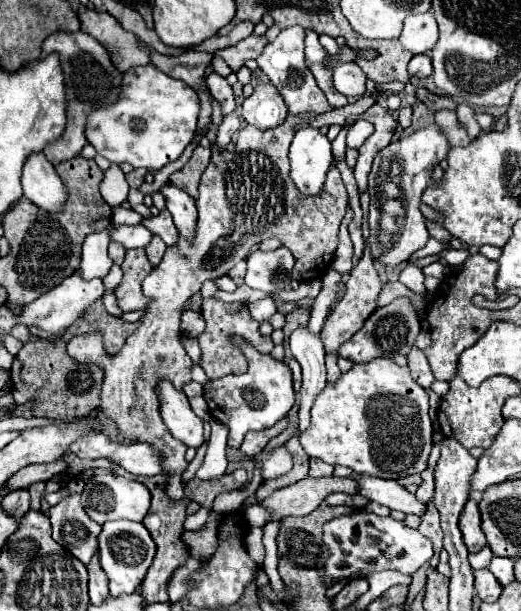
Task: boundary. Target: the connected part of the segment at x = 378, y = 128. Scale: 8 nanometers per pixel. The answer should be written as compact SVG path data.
M375 103L373 107L369 107L363 115L363 119L371 121L375 131L373 135L359 147L359 159L357 159L357 165L355 165L355 179L357 179L357 185L361 191L367 189L367 175L371 171L371 163L373 163L373 157L391 143L391 137L397 129L397 121L395 117L391 115L391 111L379 103Z

